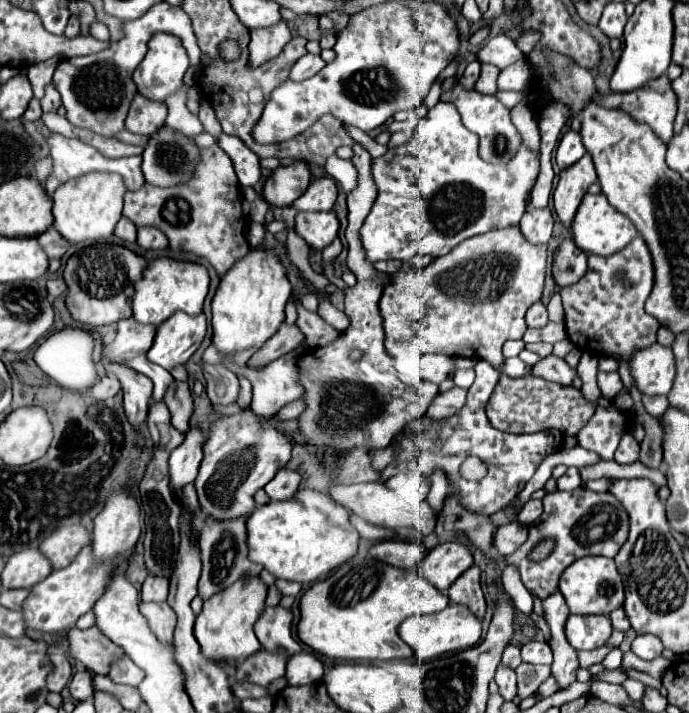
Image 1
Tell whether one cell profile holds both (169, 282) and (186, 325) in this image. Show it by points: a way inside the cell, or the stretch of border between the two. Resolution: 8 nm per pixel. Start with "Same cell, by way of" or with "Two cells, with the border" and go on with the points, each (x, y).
Two cells, with the border (156, 328), (160, 327), (161, 323), (168, 321), (169, 317), (172, 317), (177, 311), (182, 311), (192, 316), (200, 315), (203, 312)

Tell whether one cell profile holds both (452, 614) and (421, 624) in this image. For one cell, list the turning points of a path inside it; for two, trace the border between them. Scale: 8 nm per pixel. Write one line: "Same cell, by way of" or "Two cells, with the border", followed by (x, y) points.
Same cell, by way of (434, 626)

